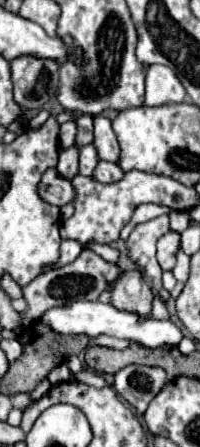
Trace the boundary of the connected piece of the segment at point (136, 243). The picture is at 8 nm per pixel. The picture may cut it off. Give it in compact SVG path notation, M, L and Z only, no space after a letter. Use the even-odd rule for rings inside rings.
M169 215L155 217L147 223L141 223L133 229L129 239L125 241L125 247L129 251L129 259L141 269L141 273L151 281L151 285L159 291L161 299L169 299L169 293L161 287L161 275L163 269L159 267L155 259L155 247L161 235L169 231Z

